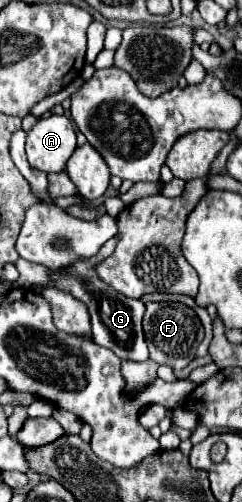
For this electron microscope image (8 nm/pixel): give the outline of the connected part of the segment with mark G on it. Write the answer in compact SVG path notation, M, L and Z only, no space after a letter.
M85 259L85 261L79 261L75 265L69 265L67 275L57 275L55 273L53 275L55 287L71 293L73 297L77 297L79 301L83 301L87 305L89 315L91 315L91 325L93 325L93 341L111 349L121 359L131 359L131 361L149 359L147 343L145 343L143 329L141 329L145 303L139 301L139 299L125 297L125 295L109 289L109 285L105 285L103 281L97 281L97 277L91 269L95 263L97 261L93 261L93 259Z

